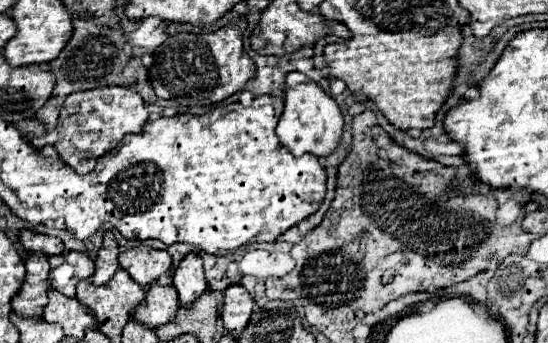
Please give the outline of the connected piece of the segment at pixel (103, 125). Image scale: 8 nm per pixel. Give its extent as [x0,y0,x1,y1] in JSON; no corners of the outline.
[55,87,147,173]

